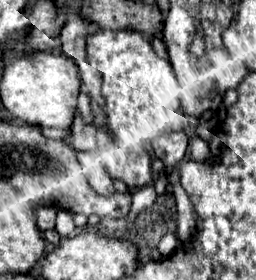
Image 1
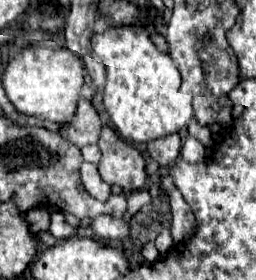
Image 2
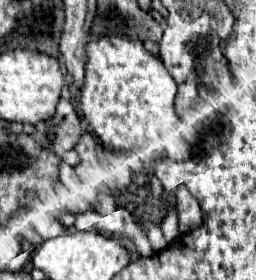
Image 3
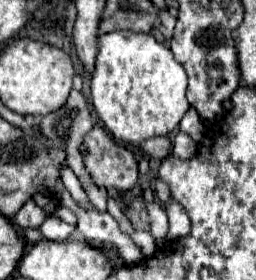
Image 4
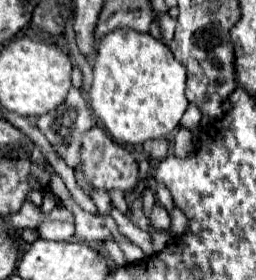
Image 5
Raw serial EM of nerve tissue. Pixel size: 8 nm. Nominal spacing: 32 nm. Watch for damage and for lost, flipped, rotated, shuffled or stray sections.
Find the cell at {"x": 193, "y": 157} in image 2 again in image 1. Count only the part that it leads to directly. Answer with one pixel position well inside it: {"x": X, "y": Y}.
{"x": 199, "y": 150}

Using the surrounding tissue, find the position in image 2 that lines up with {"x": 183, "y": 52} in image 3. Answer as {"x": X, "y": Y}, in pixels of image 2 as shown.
{"x": 188, "y": 42}

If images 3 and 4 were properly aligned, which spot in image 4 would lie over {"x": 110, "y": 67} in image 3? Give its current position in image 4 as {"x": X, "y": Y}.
{"x": 122, "y": 60}

